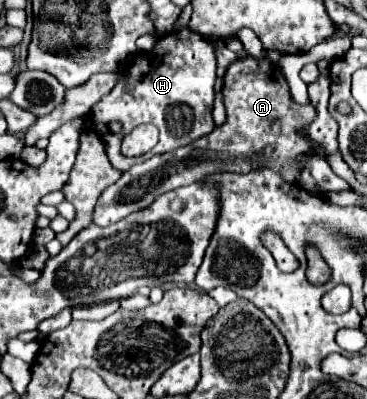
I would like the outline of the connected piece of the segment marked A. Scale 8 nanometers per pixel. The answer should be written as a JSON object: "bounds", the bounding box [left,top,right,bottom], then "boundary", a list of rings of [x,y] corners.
{"bounds":[93,57,317,227],"boundary":[[[253,57],[231,63],[231,67],[225,73],[223,97],[225,97],[225,109],[227,109],[225,123],[215,127],[209,135],[205,135],[185,147],[179,147],[177,151],[171,151],[165,155],[153,155],[151,159],[147,159],[139,165],[133,165],[129,171],[125,171],[117,183],[113,183],[111,187],[107,187],[103,191],[99,205],[93,213],[95,225],[105,227],[105,225],[117,223],[123,217],[149,207],[153,203],[153,199],[157,199],[157,195],[163,195],[165,191],[171,191],[171,189],[177,189],[183,185],[191,185],[191,183],[203,181],[209,175],[217,175],[217,173],[225,173],[225,171],[227,173],[249,173],[257,167],[273,167],[289,183],[299,183],[303,165],[305,165],[305,161],[309,163],[309,147],[315,145],[305,129],[313,123],[317,109],[313,105],[299,105],[293,101],[289,83],[287,83],[281,67],[271,63],[269,59],[253,59]]]}

